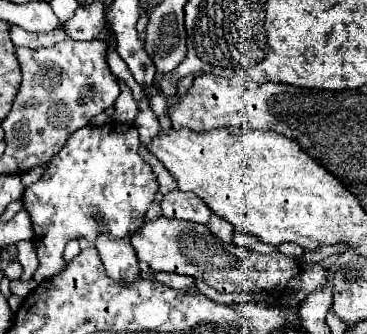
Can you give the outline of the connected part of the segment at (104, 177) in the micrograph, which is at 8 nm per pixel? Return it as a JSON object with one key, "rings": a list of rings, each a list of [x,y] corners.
{"rings":[[[107,121],[105,125],[93,127],[81,127],[81,131],[75,131],[65,147],[53,155],[53,159],[45,165],[45,171],[39,181],[29,185],[23,193],[23,209],[29,213],[31,223],[33,223],[33,243],[37,247],[37,257],[39,257],[39,269],[35,271],[33,279],[37,283],[61,273],[65,268],[63,251],[65,245],[71,239],[87,239],[91,237],[91,243],[99,249],[99,255],[103,259],[103,265],[107,273],[117,279],[117,281],[131,281],[139,277],[139,267],[137,267],[137,255],[131,247],[131,237],[137,229],[141,229],[145,213],[149,205],[155,199],[157,193],[157,175],[153,173],[151,165],[139,155],[139,135],[137,127],[129,123],[117,123],[117,121]]]}

